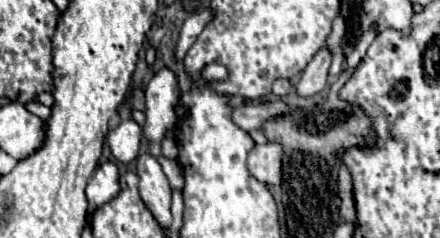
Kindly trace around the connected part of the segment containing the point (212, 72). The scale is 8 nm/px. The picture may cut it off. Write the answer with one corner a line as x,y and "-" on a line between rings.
210,64
210,66
206,66
204,72
202,72
202,76
204,76
206,80
224,80
226,74
228,74
228,70
226,70
222,64

